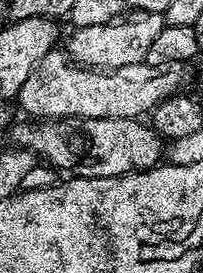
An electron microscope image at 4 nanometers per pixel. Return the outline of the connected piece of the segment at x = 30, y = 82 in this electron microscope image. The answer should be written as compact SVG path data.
M55 48L44 56L32 68L28 75L28 80L20 88L16 95L16 102L22 105L22 110L26 114L31 114L34 120L63 120L62 118L136 118L141 119L149 115L154 107L159 106L165 98L171 98L173 94L179 93L183 89L182 81L186 78L187 67L180 66L153 66L145 62L128 64L124 68L115 70L92 70L89 66L79 66L73 61L65 49Z

